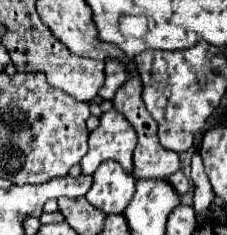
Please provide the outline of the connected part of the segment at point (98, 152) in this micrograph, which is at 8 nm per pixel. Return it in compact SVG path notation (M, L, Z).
M114 108L100 116L100 126L90 132L88 152L82 158L82 174L94 174L104 160L116 160L124 172L132 174L132 152L136 148L136 132L130 122Z

